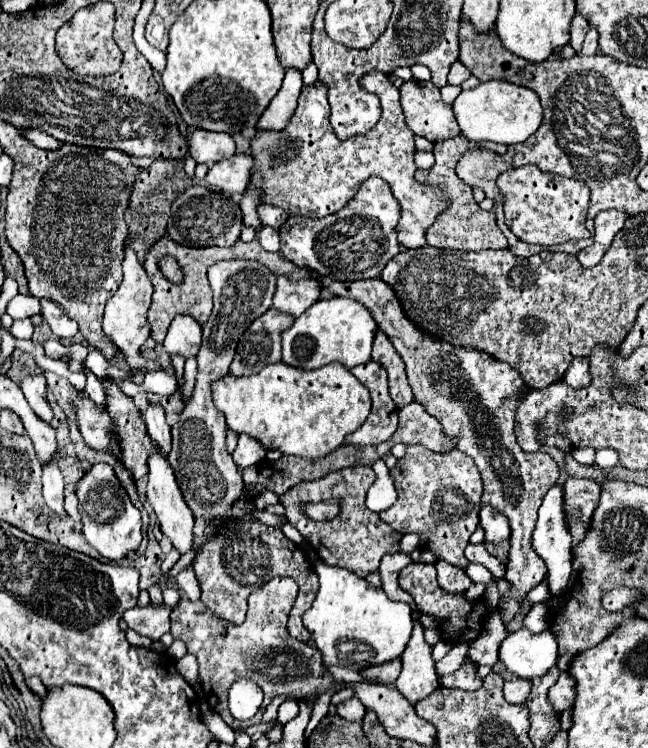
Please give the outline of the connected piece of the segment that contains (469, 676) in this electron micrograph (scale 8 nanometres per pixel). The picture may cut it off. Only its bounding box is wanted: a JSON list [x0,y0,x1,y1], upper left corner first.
[440,662,482,690]

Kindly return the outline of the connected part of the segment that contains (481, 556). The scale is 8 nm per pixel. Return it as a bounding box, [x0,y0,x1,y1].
[466,544,506,578]

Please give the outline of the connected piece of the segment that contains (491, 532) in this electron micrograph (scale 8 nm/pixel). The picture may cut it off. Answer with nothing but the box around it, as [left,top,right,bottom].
[480,506,510,544]

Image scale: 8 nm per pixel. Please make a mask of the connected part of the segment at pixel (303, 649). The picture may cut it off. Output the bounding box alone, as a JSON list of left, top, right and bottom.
[170,578,336,728]

